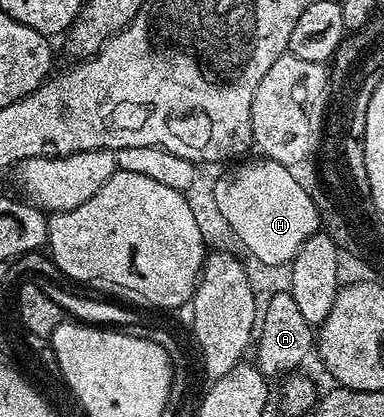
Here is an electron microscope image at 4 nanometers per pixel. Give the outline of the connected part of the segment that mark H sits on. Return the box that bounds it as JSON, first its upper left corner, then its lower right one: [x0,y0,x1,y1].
[214,156,319,265]

